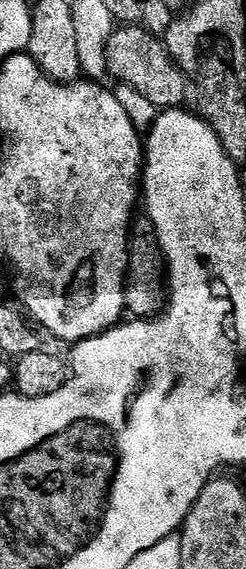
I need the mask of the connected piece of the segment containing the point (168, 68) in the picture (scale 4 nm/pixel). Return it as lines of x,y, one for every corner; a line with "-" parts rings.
119,26
115,33
109,38
107,43
107,71
112,77
116,76
116,81
133,86
135,90
141,90
149,102
153,102
156,110
166,110
178,108
186,105
187,84
189,88
189,77
177,66
177,62
169,54
169,50
164,46
162,39
151,32
146,32
143,26

